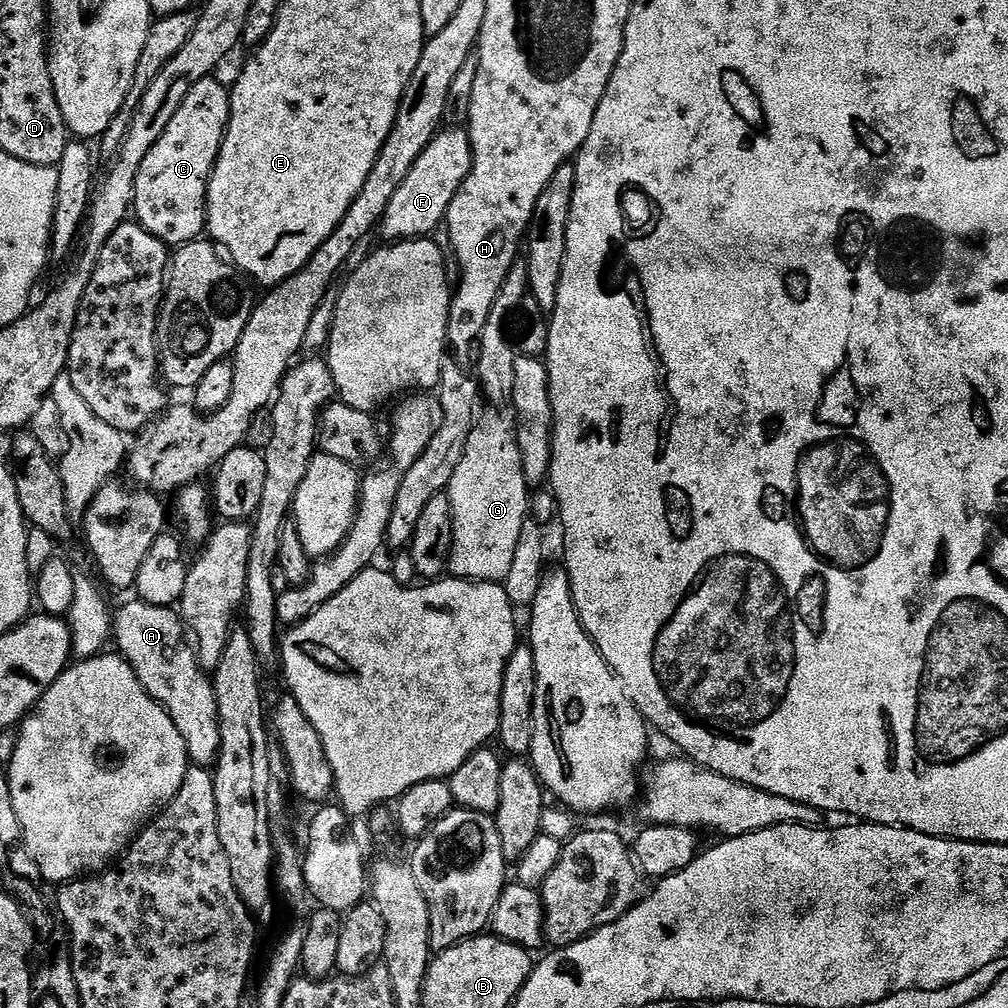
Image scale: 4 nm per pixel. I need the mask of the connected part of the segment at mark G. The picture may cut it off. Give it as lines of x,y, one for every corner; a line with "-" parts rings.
473,428
466,442
466,454
462,454
446,493
452,507
450,572
462,580
504,582
513,565
515,543
530,516
530,485
522,470
515,435
495,436
482,428

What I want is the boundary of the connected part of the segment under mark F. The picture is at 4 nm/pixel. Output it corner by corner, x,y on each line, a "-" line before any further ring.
448,126
437,132
430,146
418,154
418,162
414,162
394,198
390,198
390,206
386,206
386,214
378,225
379,234
388,242
431,237
435,228
447,221
450,202
454,202
454,194
458,194
471,169
472,143
467,131
460,126

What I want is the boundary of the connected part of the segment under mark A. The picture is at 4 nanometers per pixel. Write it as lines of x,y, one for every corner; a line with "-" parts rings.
132,598
129,604
124,604
114,612
112,621
112,636
118,647
119,655
134,670
138,682
155,700
164,705
170,714
174,726
178,726
178,734
182,734
182,742
186,742
189,761
196,766
215,765
216,756
220,752
220,724
216,720
218,706
216,695
212,689
209,673
200,667
200,661
193,649
180,644
186,637
186,628
179,615
172,608
150,606
145,600

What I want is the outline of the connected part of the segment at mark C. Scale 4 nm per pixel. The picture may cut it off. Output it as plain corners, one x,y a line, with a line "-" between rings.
209,78
198,82
182,98
178,114
154,142
150,154
142,158
136,179
134,220
162,243
169,246
188,244
205,235
208,223
208,179
216,165
230,118
232,97
227,87

